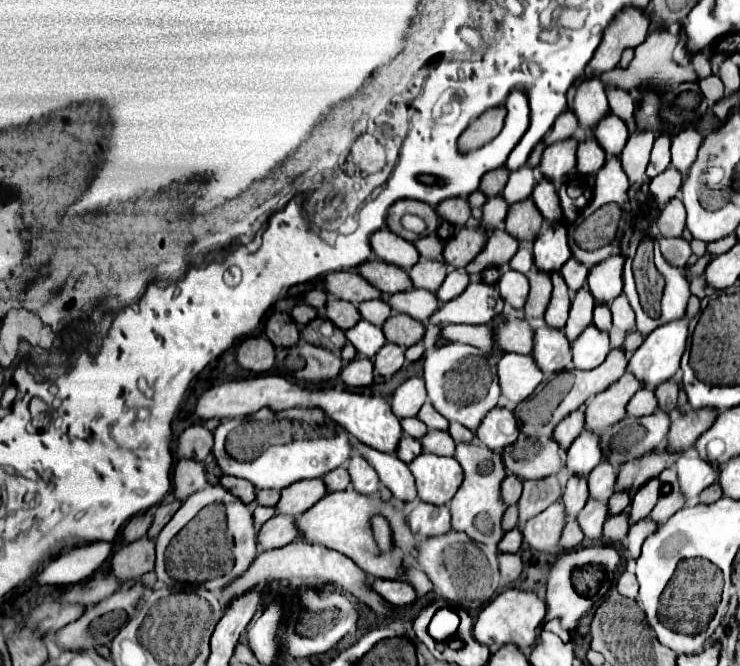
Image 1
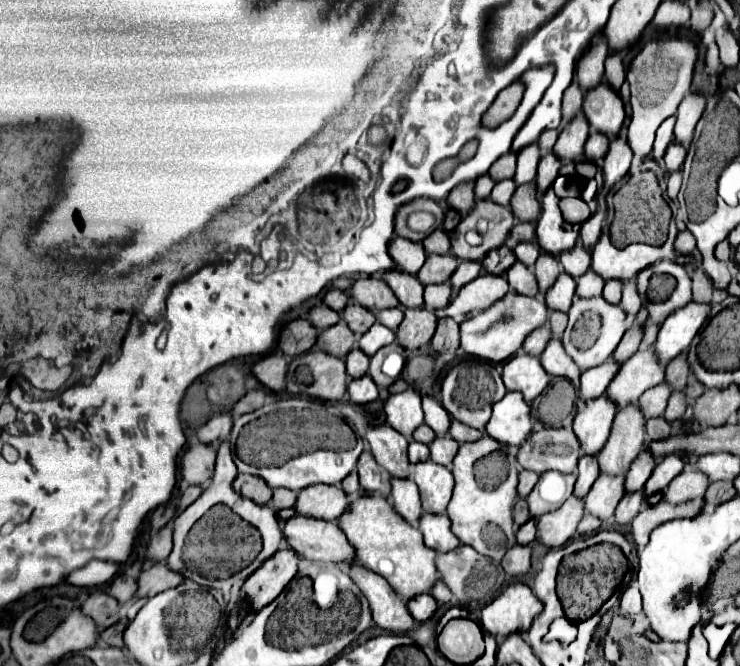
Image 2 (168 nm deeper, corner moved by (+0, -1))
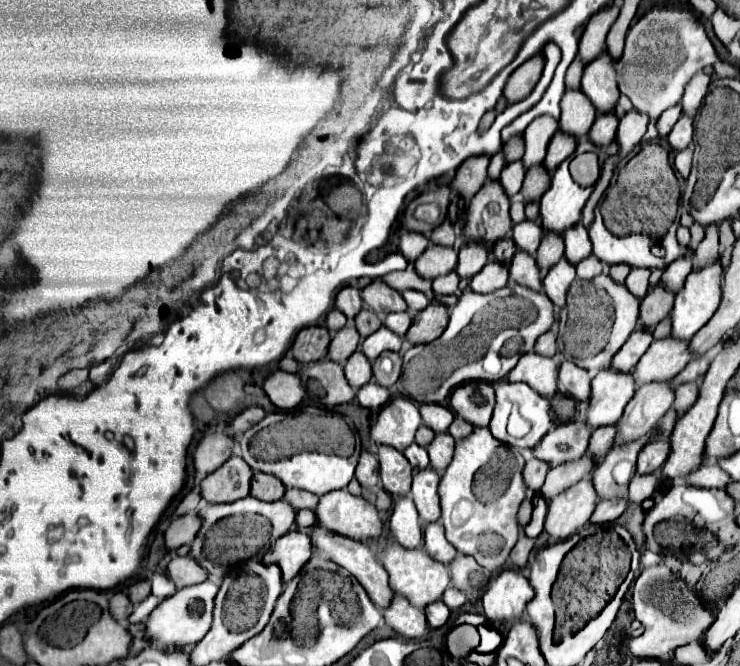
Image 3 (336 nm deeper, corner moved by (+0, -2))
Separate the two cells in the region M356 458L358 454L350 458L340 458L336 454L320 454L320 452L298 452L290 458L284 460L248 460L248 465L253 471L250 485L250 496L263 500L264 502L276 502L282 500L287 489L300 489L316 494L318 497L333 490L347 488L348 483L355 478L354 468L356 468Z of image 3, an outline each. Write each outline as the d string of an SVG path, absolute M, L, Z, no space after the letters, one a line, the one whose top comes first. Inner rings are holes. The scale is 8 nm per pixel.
M298 452L290 458L284 460L272 460L272 462L264 462L264 460L256 460L252 456L252 460L248 460L248 465L253 472L262 472L270 474L286 486L286 489L300 489L316 494L318 497L333 490L342 490L347 488L348 483L355 478L354 468L356 468L356 458L358 454L350 456L350 458L340 458L336 454L320 454L320 452Z
M254 472L249 495L264 502L276 502L282 500L286 490L286 486L276 477Z

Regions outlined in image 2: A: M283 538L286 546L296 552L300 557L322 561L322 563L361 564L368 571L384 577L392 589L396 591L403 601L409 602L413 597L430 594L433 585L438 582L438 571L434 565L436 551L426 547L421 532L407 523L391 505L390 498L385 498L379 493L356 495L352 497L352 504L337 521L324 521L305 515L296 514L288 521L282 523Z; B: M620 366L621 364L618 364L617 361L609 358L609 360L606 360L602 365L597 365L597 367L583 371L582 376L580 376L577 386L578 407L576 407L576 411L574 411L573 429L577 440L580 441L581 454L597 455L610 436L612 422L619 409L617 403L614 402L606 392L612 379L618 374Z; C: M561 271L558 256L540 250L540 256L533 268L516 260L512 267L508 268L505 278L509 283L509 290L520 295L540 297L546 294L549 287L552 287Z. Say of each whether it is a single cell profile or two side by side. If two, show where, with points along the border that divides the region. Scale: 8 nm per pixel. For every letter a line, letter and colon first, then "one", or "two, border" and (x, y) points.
A: two, border (337, 521), (339, 528), (351, 544), (359, 563)
B: two, border (605, 393), (593, 398), (587, 398), (578, 405)
C: two, border (533, 268), (532, 272), (540, 295)

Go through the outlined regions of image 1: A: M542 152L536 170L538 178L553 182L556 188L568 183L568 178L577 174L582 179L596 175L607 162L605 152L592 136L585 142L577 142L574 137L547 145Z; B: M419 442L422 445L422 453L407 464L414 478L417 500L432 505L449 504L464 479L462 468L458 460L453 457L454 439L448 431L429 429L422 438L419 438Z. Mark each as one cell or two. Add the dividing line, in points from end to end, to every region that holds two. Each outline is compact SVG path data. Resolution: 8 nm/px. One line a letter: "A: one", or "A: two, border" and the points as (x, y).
A: two, border (579, 143), (575, 152), (574, 170), (576, 173)
B: two, border (422, 451), (437, 454), (452, 457)

